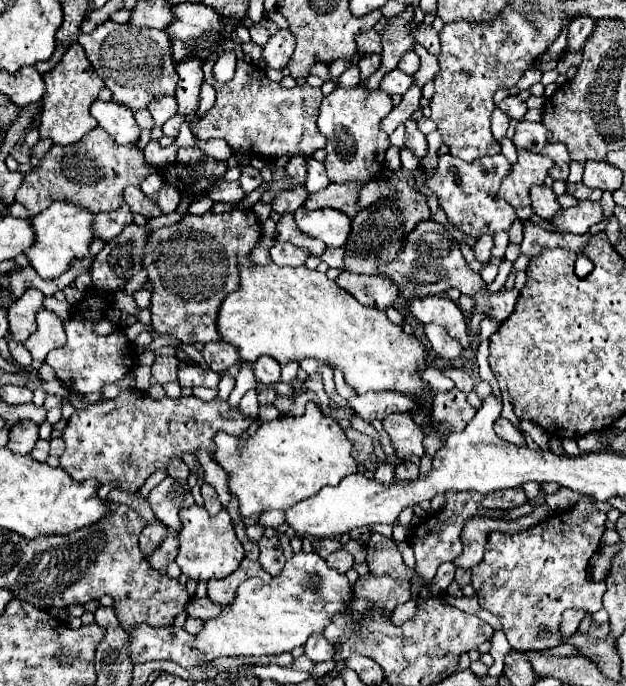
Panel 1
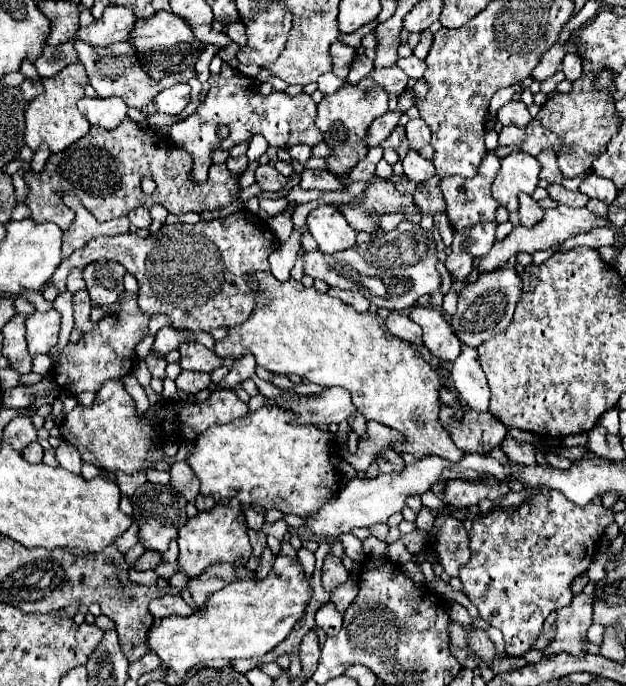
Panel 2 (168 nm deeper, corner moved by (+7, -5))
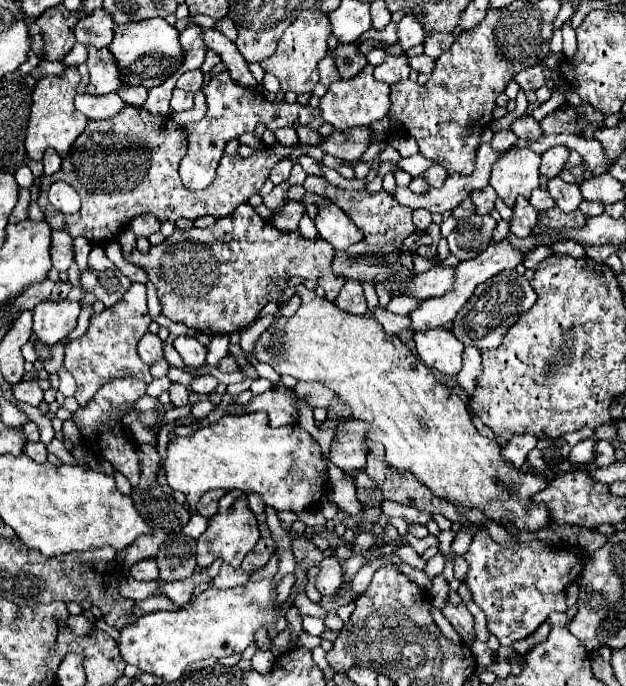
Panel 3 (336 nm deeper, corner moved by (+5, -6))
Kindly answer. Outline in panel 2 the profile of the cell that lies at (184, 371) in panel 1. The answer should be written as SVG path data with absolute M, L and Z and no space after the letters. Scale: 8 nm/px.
M182 371L180 377L176 379L178 389L186 391L186 393L200 393L204 389L208 389L212 383L208 373L198 373L198 371Z

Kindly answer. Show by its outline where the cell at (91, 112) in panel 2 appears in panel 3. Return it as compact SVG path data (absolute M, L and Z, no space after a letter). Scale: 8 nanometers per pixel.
M106 94L106 96L76 96L76 110L82 112L88 120L108 120L114 118L122 108L124 100L118 94Z

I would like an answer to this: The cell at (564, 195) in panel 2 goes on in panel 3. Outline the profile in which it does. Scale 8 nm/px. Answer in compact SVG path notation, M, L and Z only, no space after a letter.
M562 178L548 180L548 192L562 212L574 212L584 200L578 190L578 184L568 184Z

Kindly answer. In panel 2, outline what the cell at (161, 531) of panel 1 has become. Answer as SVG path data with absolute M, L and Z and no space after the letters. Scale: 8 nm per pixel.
M148 551L148 553L144 553L144 555L134 563L134 569L136 569L136 571L150 571L150 569L154 569L158 563L160 563L160 553Z

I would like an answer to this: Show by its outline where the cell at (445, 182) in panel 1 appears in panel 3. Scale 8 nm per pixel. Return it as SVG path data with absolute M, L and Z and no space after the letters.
M490 186L482 188L482 190L474 190L470 192L470 200L476 208L476 214L490 214L494 210L494 202L496 202L496 194Z

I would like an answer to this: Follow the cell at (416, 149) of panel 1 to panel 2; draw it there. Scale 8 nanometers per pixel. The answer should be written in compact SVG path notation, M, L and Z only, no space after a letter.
M410 149L408 155L402 159L402 167L404 167L404 173L406 173L412 181L416 181L416 183L428 181L430 177L436 175L434 165L432 165L428 159L424 159L418 151L412 151L412 149Z

